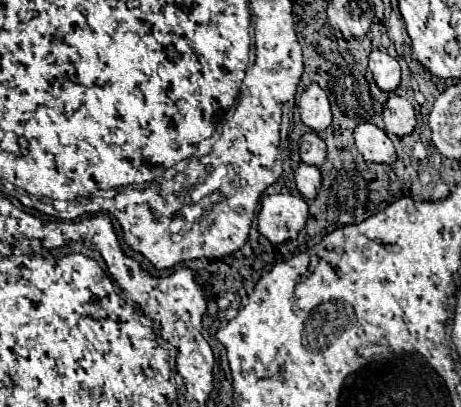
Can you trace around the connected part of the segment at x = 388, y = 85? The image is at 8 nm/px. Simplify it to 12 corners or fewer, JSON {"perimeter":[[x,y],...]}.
{"perimeter":[[373,49],[369,69],[383,91],[399,85],[399,63]]}

